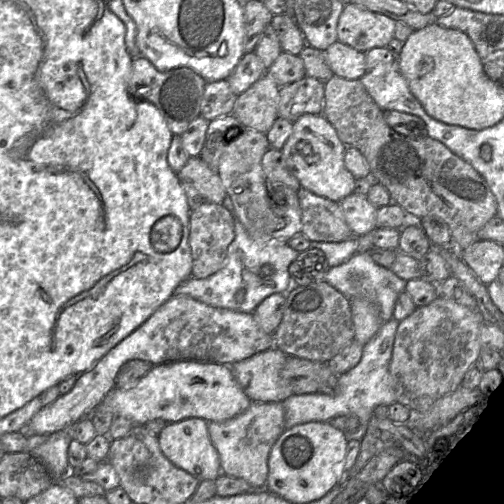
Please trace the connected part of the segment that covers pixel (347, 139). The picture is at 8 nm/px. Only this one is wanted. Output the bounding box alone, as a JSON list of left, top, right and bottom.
[323,75,497,251]

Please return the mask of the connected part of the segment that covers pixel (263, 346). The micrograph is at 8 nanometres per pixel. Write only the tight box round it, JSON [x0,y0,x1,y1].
[23,295,274,436]

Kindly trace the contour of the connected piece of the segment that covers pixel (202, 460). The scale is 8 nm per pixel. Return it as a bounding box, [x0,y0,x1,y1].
[158,418,221,481]

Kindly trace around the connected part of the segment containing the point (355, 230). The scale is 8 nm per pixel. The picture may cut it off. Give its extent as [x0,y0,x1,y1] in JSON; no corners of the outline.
[339,193,377,237]

